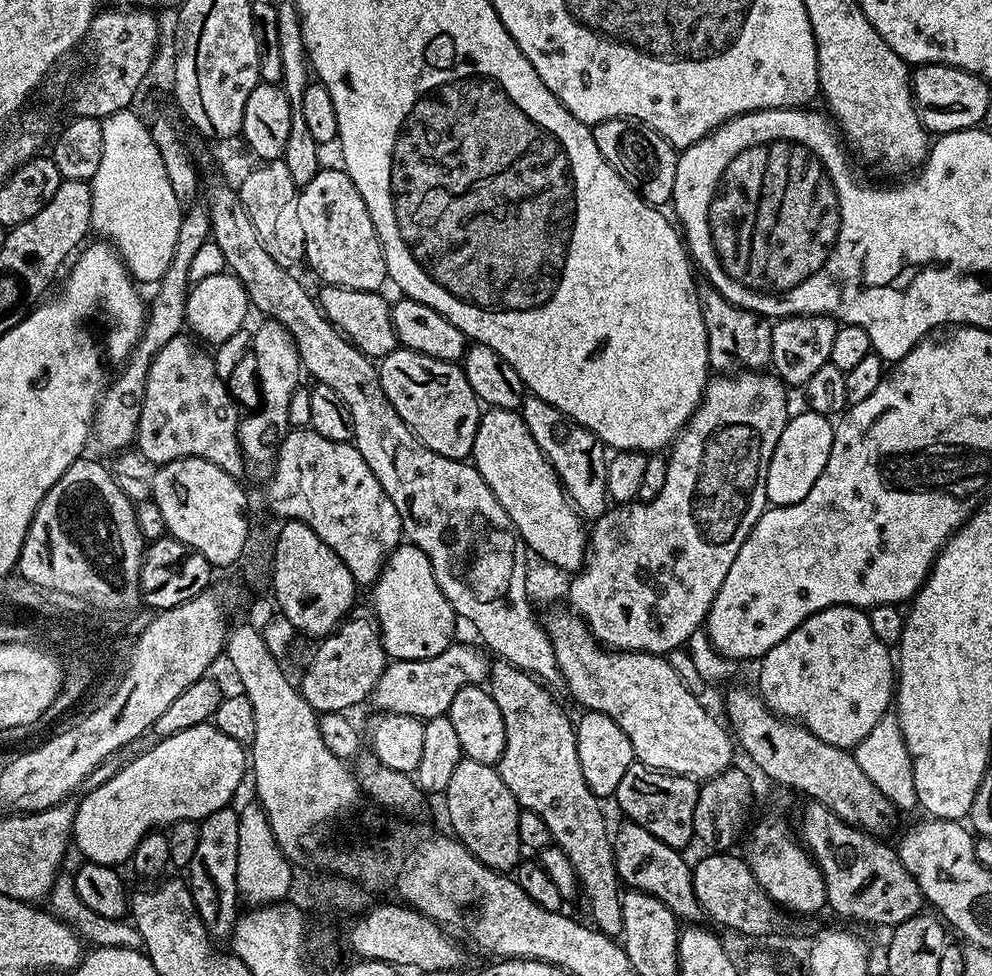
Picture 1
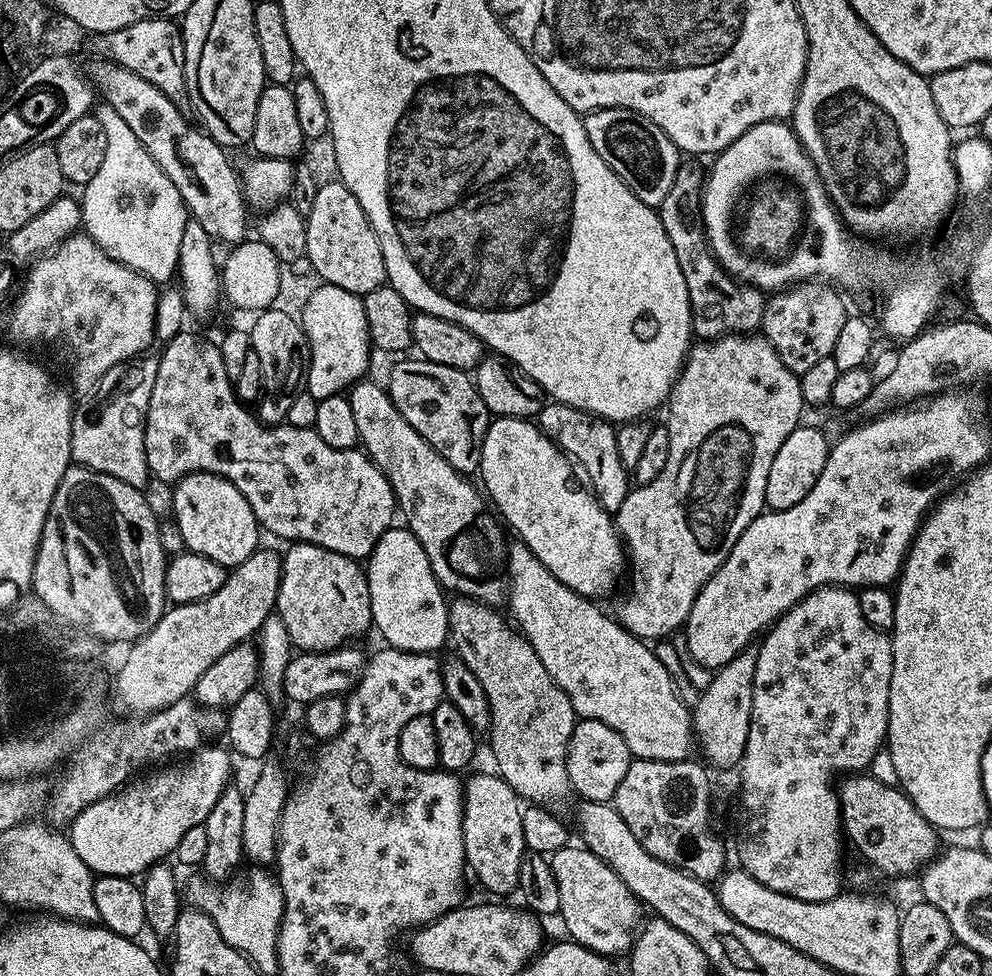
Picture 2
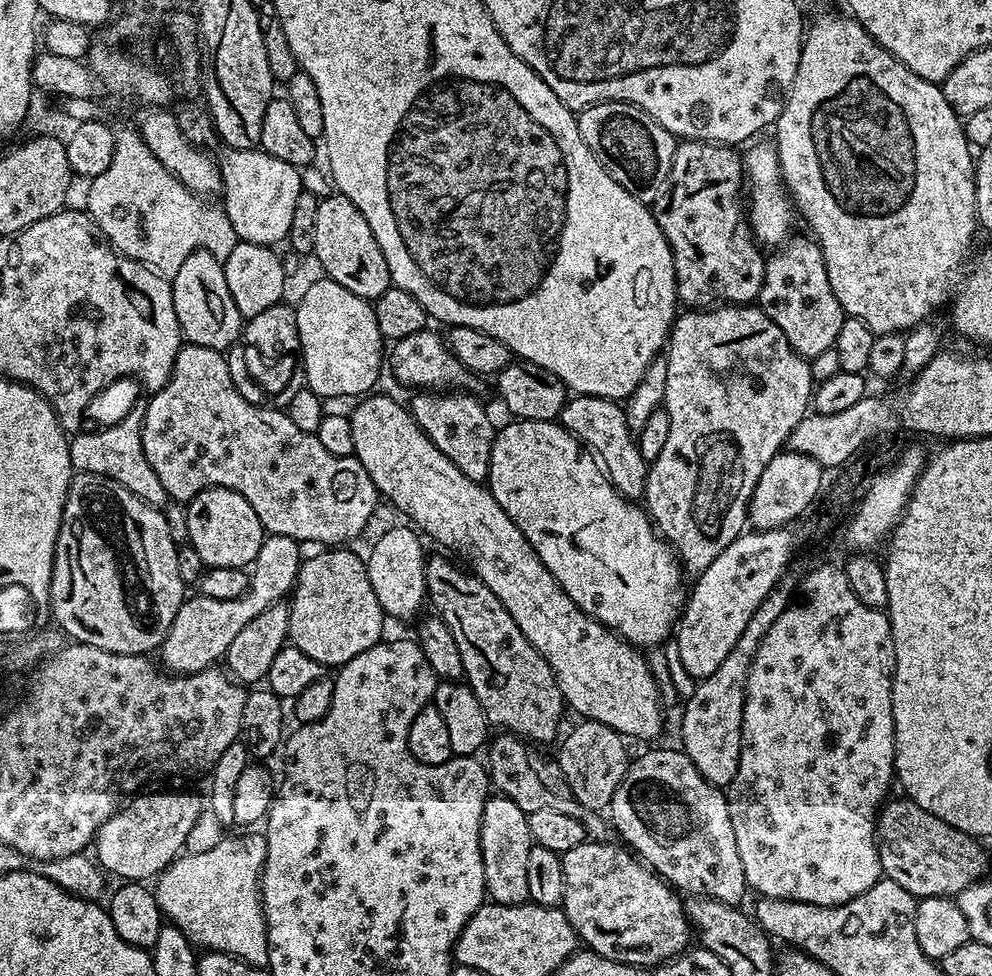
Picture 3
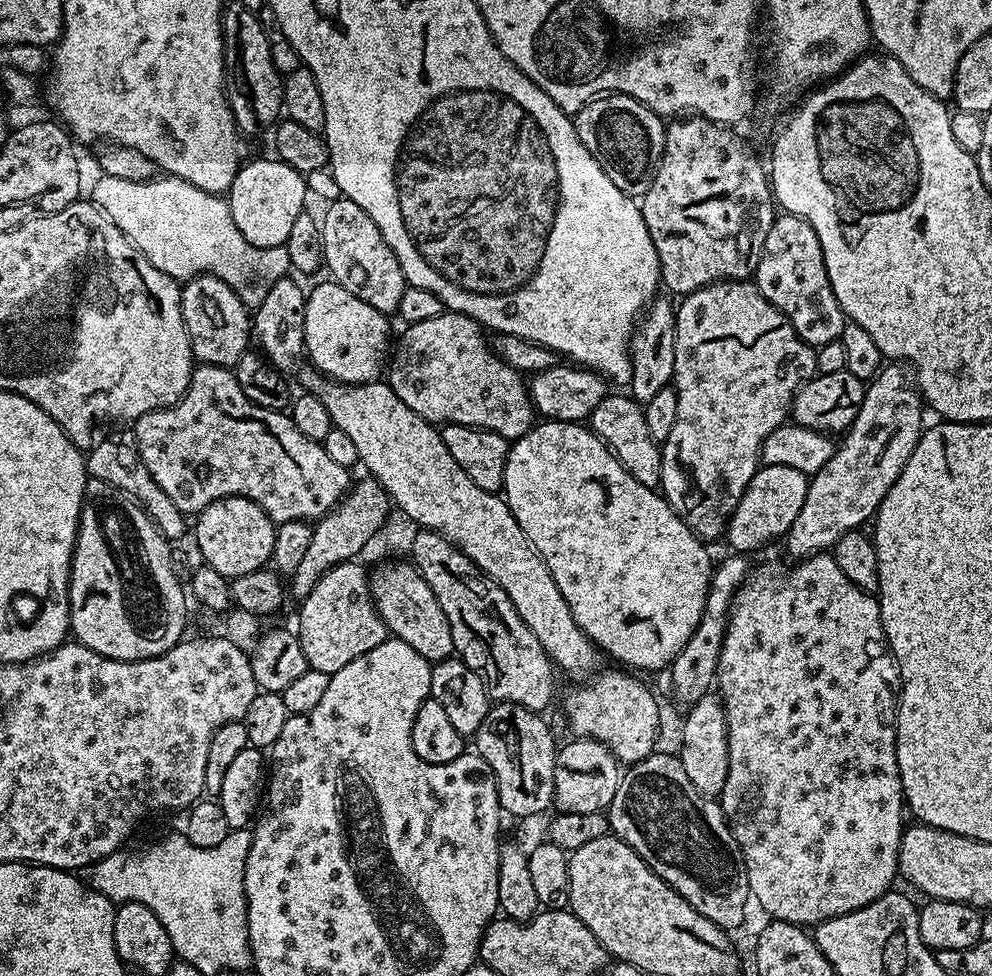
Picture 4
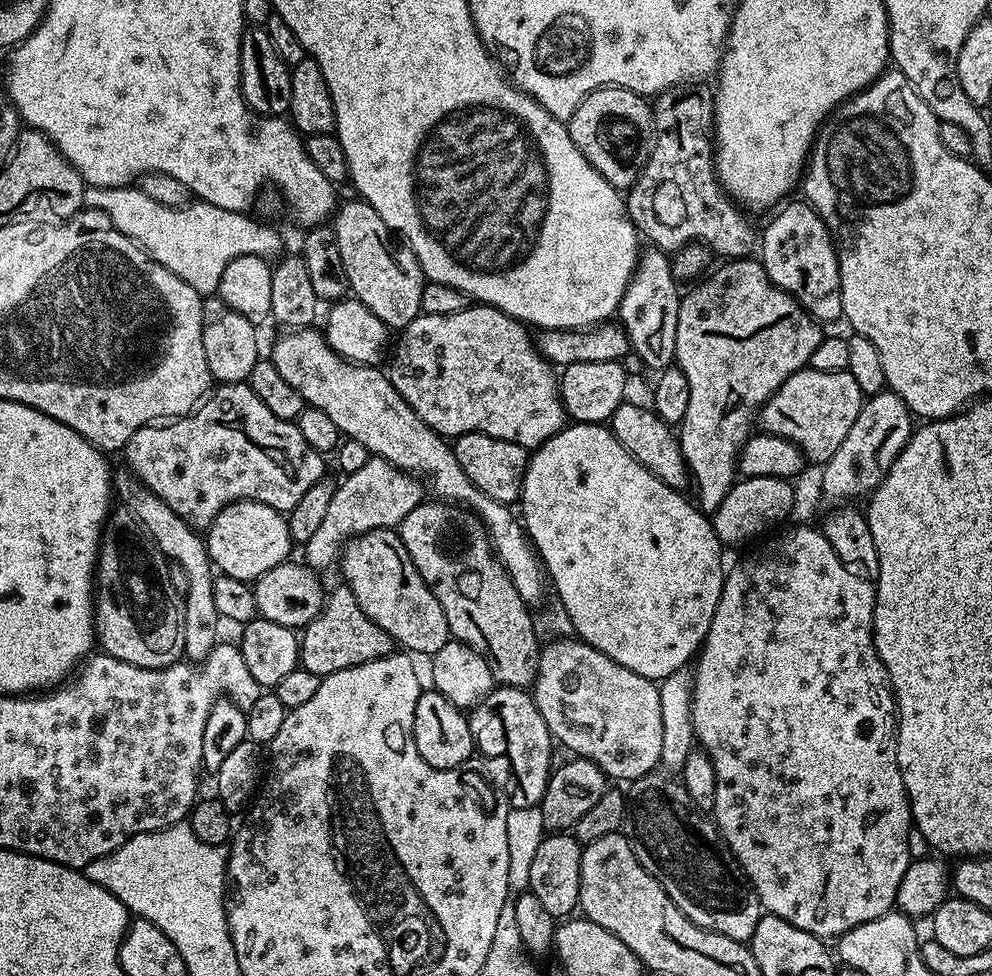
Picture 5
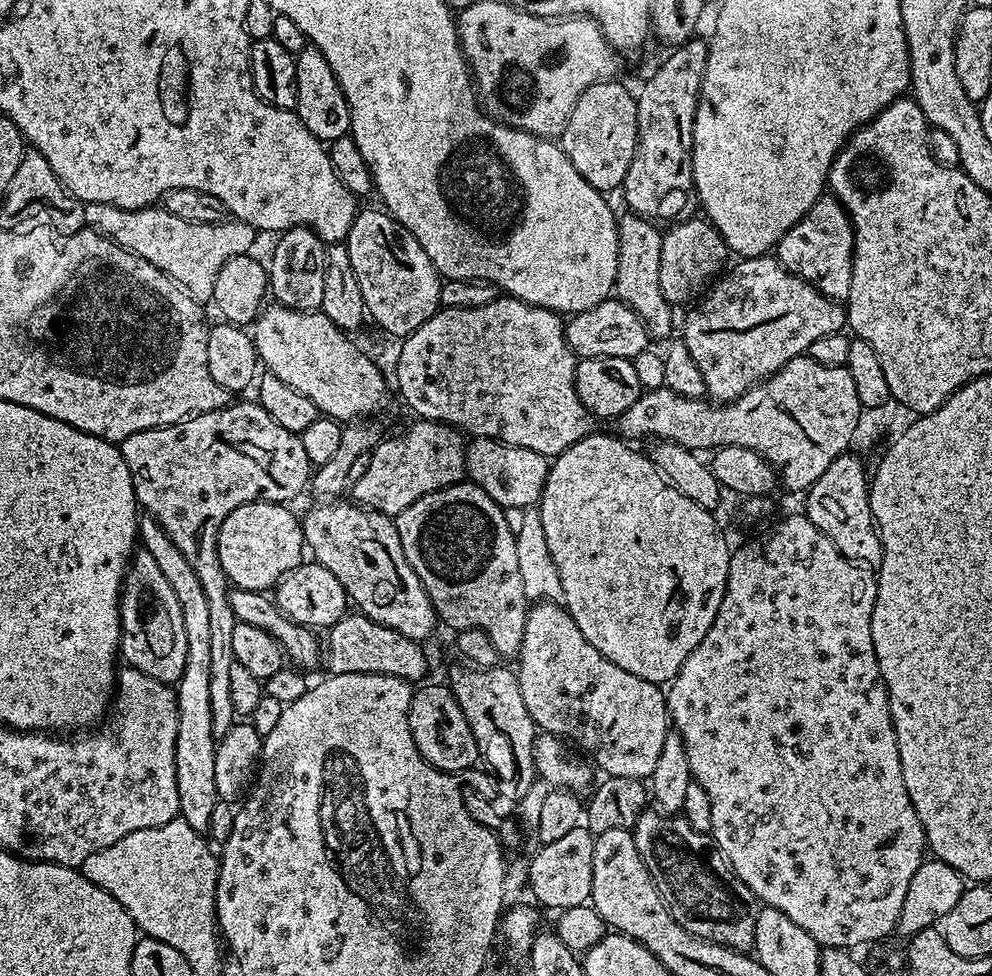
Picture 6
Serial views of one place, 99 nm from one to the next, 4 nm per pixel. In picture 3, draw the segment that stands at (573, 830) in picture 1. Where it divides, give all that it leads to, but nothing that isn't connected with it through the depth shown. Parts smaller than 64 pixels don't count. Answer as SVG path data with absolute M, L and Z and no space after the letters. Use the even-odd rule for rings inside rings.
M444 556L427 557L424 565L427 595L430 597L430 604L432 600L433 606L437 608L433 609L440 619L446 622L450 634L454 634L454 642L458 642L458 654L462 654L466 683L478 698L478 702L482 702L482 710L489 725L496 727L497 724L500 727L497 729L507 730L511 735L535 742L537 745L554 739L556 727L560 724L560 715L566 712L566 705L546 658L525 638L522 630L518 630L518 622L510 618L506 606L498 602L490 586L483 584L471 571L463 572L462 569L455 568L447 560L449 557Z

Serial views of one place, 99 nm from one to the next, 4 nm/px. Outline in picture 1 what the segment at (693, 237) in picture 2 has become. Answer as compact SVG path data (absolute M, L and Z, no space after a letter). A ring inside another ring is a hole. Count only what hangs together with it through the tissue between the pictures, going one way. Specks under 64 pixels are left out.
M704 286L698 292L698 307L702 310L704 319L704 338L706 341L706 360L716 367L720 374L735 374L738 372L755 372L764 370L771 365L772 351L770 338L772 324L769 317L759 316L745 308L734 306L717 288Z

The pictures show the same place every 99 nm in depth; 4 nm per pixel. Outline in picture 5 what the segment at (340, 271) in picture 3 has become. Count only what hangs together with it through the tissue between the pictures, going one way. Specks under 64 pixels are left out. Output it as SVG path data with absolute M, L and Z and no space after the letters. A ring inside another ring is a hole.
M353 198L343 204L344 201L335 209L334 231L338 254L342 258L342 270L348 279L351 295L373 311L389 330L402 330L410 322L414 322L416 316L421 315L422 294L426 283L424 272L420 269L416 255L407 246L401 247L399 243L396 245L392 241L393 233L370 205L359 198Z

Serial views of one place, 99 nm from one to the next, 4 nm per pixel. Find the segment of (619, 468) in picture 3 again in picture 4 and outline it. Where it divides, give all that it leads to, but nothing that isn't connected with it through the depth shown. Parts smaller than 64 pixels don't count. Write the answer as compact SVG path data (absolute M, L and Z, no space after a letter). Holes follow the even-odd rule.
M631 395L604 396L602 402L594 406L590 427L635 480L642 482L642 486L647 488L659 489L662 470L661 445L654 438L650 438L650 430L646 430L646 414L643 407L633 400Z

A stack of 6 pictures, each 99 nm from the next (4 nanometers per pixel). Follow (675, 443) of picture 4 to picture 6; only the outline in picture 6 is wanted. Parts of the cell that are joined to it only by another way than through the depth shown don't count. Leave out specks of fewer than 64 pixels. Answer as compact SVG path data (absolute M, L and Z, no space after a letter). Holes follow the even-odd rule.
M775 255L750 256L735 262L737 264L732 269L728 268L707 289L708 297L685 318L682 333L690 358L694 358L694 362L698 362L698 370L702 370L702 378L708 387L707 395L716 402L737 400L761 380L767 380L782 370L782 366L795 356L805 355L810 342L822 338L822 334L841 331L846 324L846 308L841 301L831 300L810 286L810 282L783 268Z

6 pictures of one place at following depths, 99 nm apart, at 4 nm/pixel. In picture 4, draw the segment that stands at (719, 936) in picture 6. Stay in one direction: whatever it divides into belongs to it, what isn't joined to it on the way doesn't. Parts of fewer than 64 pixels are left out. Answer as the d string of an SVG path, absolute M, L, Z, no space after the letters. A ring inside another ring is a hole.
M657 750L642 762L631 765L621 775L620 785L606 809L609 829L620 840L624 840L669 886L702 918L710 918L719 928L733 930L744 920L750 905L748 891L748 875L744 865L744 855L739 842L730 830L724 811L720 808L719 799L702 794L686 778L686 770L682 770L679 755Z

